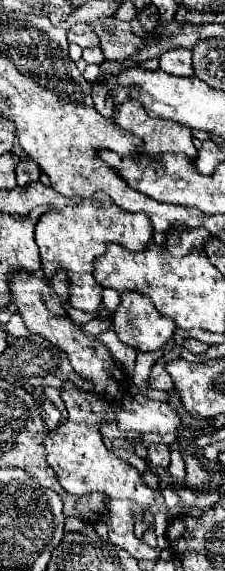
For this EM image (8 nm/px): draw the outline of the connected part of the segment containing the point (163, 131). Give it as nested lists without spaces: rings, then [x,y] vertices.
[[[127,99],[116,105],[114,121],[136,135],[142,141],[142,151],[148,155],[158,153],[186,153],[196,157],[196,147],[192,143],[192,133],[180,123],[170,123],[168,119],[150,117],[136,99]]]

